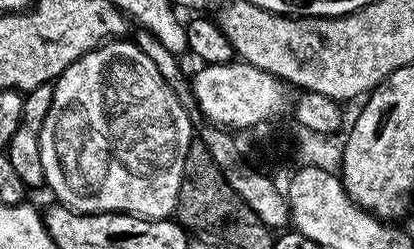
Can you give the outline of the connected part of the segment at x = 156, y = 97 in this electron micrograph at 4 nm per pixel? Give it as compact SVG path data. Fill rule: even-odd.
M126 38L112 39L99 47L94 47L89 53L85 53L77 61L69 65L59 74L59 78L53 83L53 105L49 105L49 113L45 117L45 125L41 125L41 169L45 169L44 184L56 195L58 202L65 207L71 207L74 211L84 211L86 215L99 215L102 211L118 211L125 215L140 215L142 219L166 219L174 216L175 208L179 206L179 190L181 189L181 177L185 169L185 153L193 141L193 124L191 118L185 113L181 101L169 89L169 85L157 73L157 65L141 53L141 49L135 42Z

